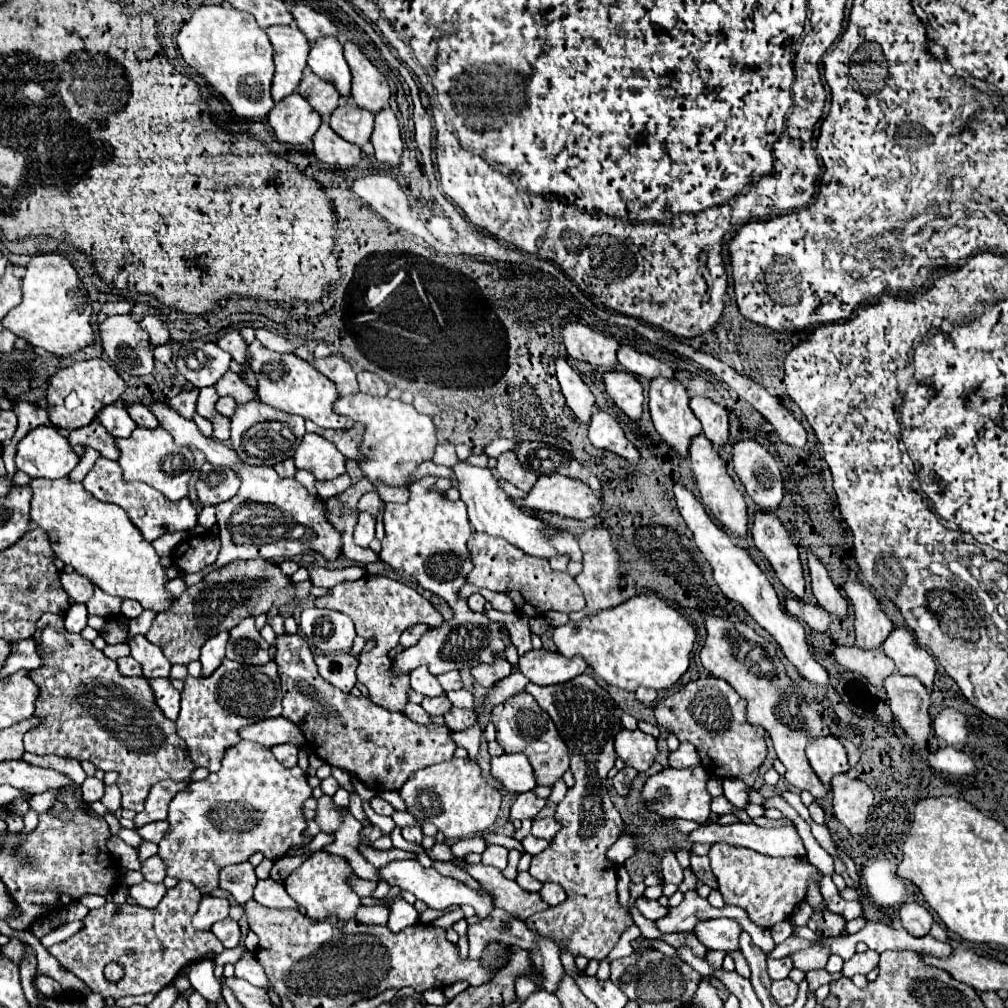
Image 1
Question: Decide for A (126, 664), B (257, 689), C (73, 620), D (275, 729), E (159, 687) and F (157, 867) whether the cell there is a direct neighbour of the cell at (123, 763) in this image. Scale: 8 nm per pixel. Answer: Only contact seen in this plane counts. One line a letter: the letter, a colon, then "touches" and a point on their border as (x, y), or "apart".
A: touches (125, 675)
B: touches (184, 745)
C: touches (66, 629)
D: apart
E: touches (155, 701)
F: apart

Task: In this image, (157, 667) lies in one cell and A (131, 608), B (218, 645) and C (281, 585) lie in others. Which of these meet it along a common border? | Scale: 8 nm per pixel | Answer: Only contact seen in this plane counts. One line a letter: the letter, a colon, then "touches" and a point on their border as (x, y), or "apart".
A: apart
B: apart
C: touches (159, 649)

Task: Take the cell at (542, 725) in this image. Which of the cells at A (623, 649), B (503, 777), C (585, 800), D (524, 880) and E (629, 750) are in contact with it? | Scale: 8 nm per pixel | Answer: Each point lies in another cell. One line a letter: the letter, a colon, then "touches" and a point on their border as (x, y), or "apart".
A: apart
B: touches (528, 762)
C: touches (553, 723)
D: apart
E: apart

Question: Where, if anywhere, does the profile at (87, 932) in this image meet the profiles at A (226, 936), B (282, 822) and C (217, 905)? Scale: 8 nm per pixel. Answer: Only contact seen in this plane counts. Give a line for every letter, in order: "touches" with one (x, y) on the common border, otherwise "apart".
A: touches (217, 939)
B: touches (193, 885)
C: touches (192, 918)

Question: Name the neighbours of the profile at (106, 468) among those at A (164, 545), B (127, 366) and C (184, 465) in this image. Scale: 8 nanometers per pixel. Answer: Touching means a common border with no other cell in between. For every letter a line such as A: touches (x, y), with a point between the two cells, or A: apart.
A: touches (169, 532)
B: apart
C: touches (146, 484)

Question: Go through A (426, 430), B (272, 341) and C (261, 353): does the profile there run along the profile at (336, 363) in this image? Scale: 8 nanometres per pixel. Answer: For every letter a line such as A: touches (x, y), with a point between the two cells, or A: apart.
A: touches (348, 395)
B: apart
C: touches (327, 377)

